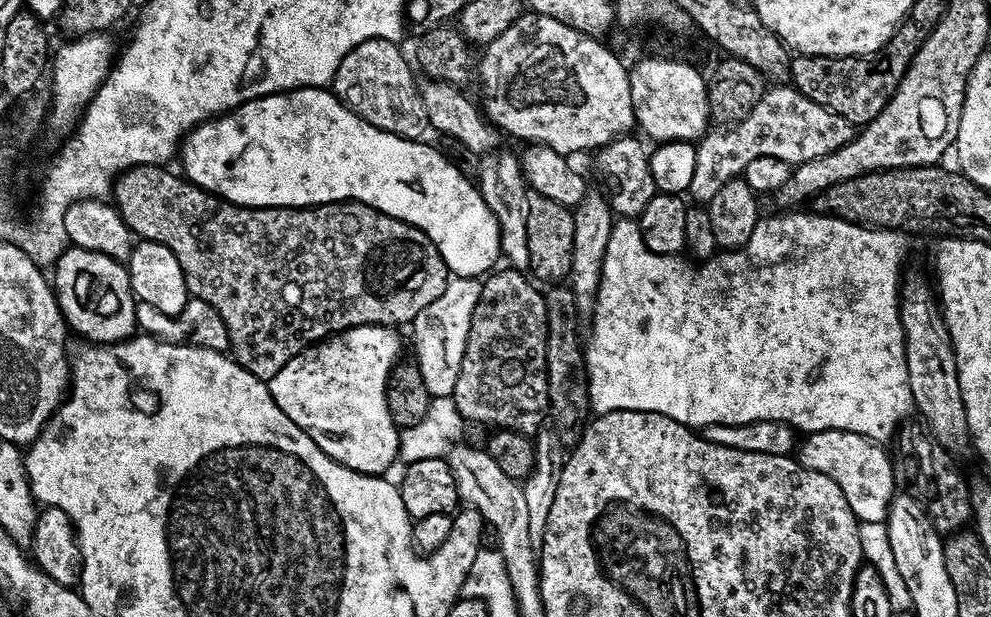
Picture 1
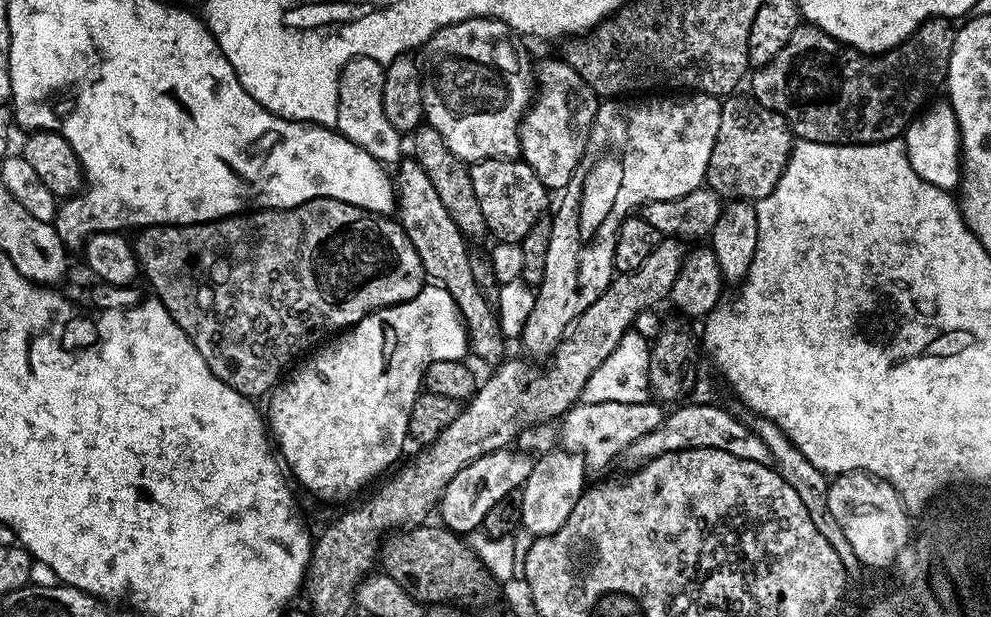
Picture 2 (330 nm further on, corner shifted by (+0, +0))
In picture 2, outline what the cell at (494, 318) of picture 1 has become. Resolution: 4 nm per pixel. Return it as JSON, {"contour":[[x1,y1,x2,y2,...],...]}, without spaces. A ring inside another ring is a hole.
{"contour":[[404,158,395,169,394,187,398,213,400,212,398,223,410,238,414,250,418,250,425,277,445,288,450,298,454,298,464,326,468,329,471,351,482,359,499,361,505,355,506,343,505,336,500,332,499,318,493,305,488,305,488,300,472,273,472,260,468,257,467,248,469,245,458,226,454,226,454,218,446,214,446,206,442,206,442,198,438,198,434,182,430,182,426,170,422,170,422,166,414,158]]}

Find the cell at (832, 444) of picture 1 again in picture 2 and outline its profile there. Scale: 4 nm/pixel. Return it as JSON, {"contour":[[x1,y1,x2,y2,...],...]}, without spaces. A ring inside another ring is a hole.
{"contour":[[684,402,673,407,676,409,665,415,658,430,650,430,650,434,642,434,638,442,634,442,623,452,623,459,628,459,632,466,639,466,666,452,681,452,687,448,709,448,710,450,726,450,726,454,734,454,734,458,746,458,750,462,767,465,773,463,770,450,763,444,762,438,752,432,747,423,742,424,726,409,719,408,716,404,688,403,692,402]]}

